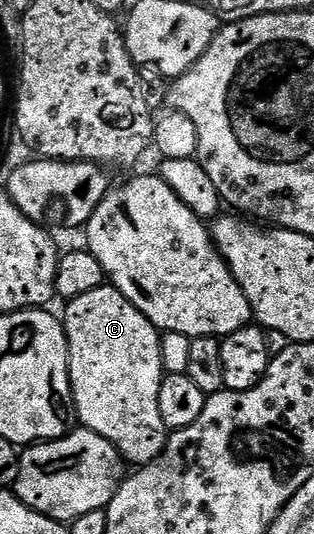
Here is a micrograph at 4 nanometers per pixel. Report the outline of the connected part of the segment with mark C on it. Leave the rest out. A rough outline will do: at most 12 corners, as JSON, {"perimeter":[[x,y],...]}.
{"perimeter":[[102,286],[64,307],[73,411],[133,466],[165,448],[161,332]]}

